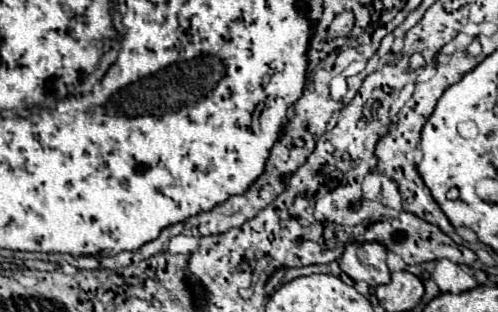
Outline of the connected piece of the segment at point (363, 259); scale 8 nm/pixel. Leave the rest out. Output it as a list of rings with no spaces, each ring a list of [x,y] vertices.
[[[351,243],[345,247],[339,265],[353,281],[365,281],[369,287],[377,287],[391,281],[385,255],[387,249],[379,243]]]

